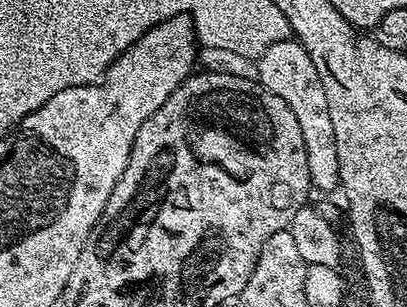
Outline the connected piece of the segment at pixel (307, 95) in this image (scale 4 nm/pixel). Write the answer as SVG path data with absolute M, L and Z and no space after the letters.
M295 39L279 41L266 47L264 54L258 58L258 65L260 84L288 104L290 111L294 111L294 119L298 119L298 127L302 127L313 186L317 190L335 190L339 186L340 172L334 126L330 123L330 107L326 107L326 91L322 91L322 79L318 79L318 71L314 68L306 47L302 47Z

